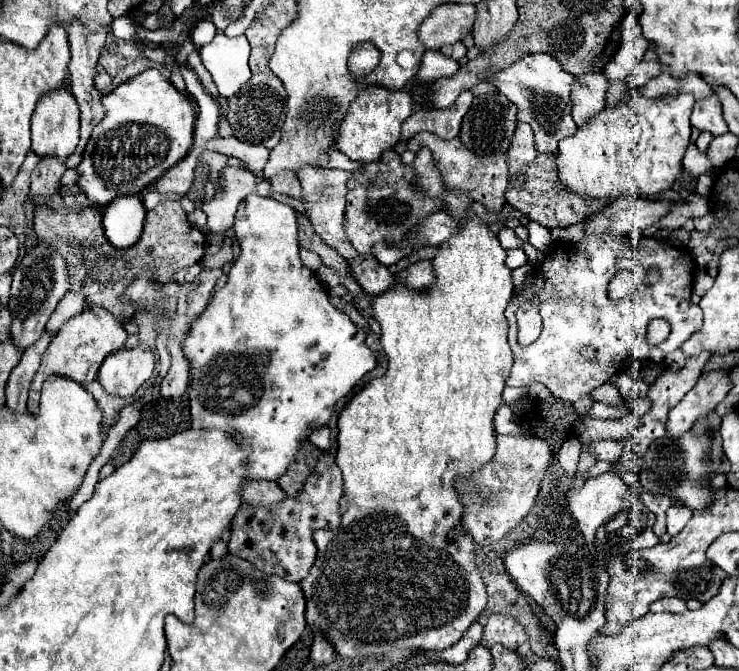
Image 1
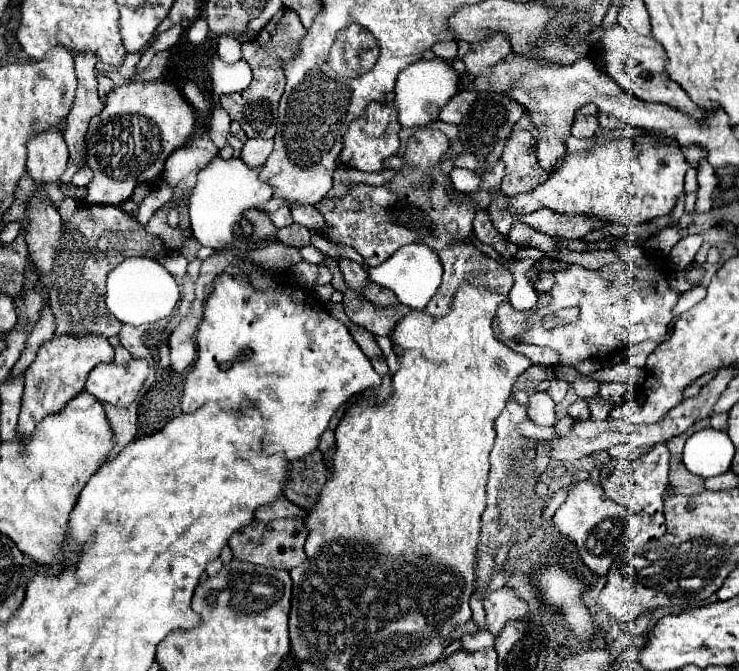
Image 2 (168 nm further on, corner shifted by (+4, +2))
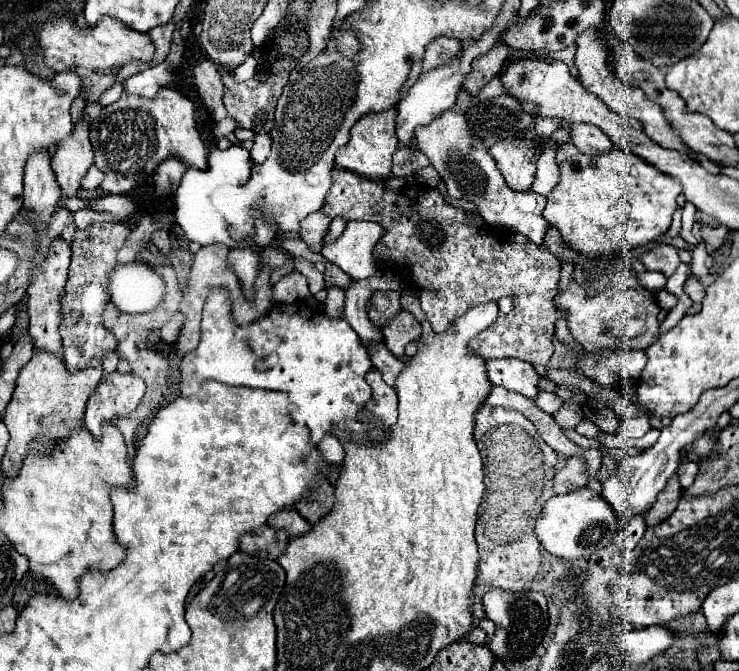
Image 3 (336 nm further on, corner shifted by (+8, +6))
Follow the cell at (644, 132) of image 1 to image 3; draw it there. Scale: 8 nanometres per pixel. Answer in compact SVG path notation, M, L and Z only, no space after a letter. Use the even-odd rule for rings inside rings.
M615 148L599 156L571 156L559 164L561 178L557 186L547 194L547 206L543 210L545 220L555 226L563 240L577 252L587 256L607 256L615 250L631 250L657 240L671 226L671 216L677 208L677 196L681 194L679 180L663 174L643 158Z

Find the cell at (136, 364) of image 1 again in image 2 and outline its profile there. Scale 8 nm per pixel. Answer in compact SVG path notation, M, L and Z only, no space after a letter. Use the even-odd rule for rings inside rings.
M133 358L129 364L119 366L115 362L111 364L99 364L87 378L85 392L93 394L103 404L115 404L115 406L131 406L137 398L139 390L143 388L143 382L147 380L149 366L145 360Z

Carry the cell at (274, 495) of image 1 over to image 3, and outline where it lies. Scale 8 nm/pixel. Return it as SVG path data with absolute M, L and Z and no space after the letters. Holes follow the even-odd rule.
M283 508L283 510L275 512L275 514L271 514L267 524L287 530L287 534L291 538L299 536L299 534L305 534L305 530L309 530L309 526L311 526L305 518L301 518L301 514L295 508Z

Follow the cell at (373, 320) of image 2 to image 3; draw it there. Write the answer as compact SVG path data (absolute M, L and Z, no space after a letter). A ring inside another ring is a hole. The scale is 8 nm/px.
M399 310L389 324L383 326L385 346L397 356L403 356L403 348L407 342L413 342L421 334L421 324L415 320L415 316L407 310Z

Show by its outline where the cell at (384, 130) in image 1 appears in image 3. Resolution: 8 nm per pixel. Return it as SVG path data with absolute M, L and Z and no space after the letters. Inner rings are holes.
M395 108L365 114L353 128L351 140L335 154L335 164L339 168L369 176L369 178L387 178L391 174L391 156L397 150L399 140L395 136Z

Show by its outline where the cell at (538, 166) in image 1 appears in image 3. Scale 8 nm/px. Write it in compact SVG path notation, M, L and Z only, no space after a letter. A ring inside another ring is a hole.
M505 140L489 150L507 186L517 192L531 190L539 152L541 148L535 140Z

